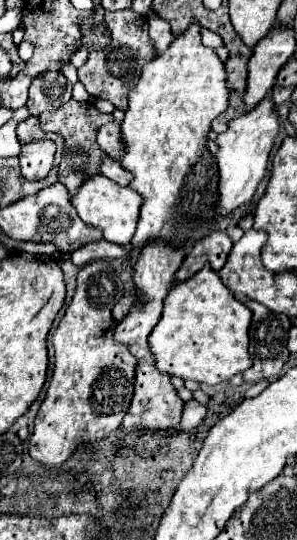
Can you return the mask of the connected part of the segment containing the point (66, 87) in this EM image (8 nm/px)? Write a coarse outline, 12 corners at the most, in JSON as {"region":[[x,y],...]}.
{"region":[[59,71],[41,73],[29,89],[29,113],[57,111],[71,99]]}

